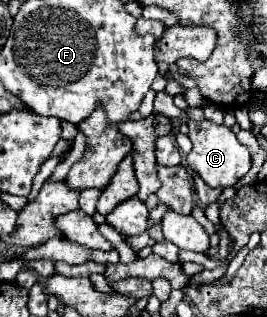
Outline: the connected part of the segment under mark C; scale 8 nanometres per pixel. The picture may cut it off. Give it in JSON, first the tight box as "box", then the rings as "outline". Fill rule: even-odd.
{"box":[186,120,250,188],"outline":[[[210,120],[204,122],[188,122],[190,124],[190,140],[192,150],[186,156],[186,166],[192,168],[208,186],[228,188],[234,186],[248,170],[250,170],[250,152],[236,140],[236,134],[224,124],[214,124]]]}

